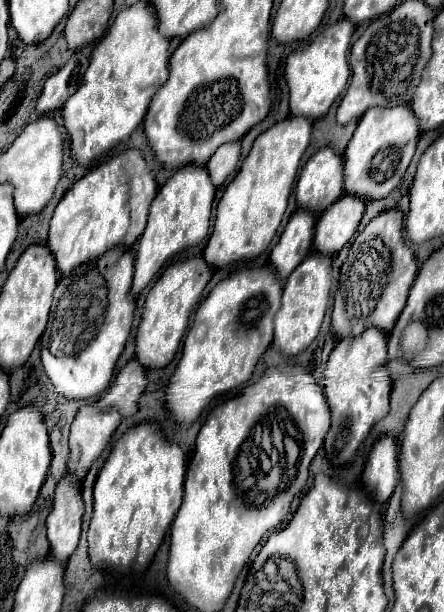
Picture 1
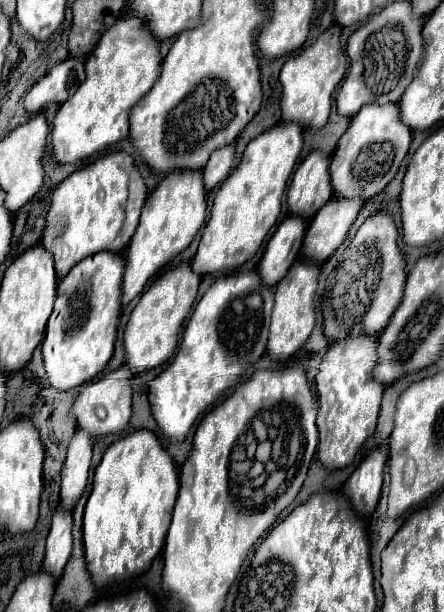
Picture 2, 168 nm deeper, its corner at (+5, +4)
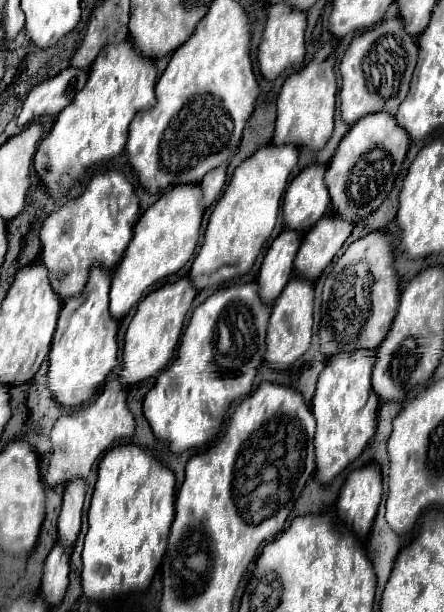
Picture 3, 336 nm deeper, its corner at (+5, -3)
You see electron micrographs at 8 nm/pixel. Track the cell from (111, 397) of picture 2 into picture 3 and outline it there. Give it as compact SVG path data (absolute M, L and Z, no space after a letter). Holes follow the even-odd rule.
M112 379L104 385L104 389L90 401L88 405L76 409L74 413L62 415L52 427L52 455L50 467L46 473L48 485L68 483L74 477L86 477L96 463L96 459L110 447L112 441L130 437L134 433L134 417L126 405L126 389L118 379Z

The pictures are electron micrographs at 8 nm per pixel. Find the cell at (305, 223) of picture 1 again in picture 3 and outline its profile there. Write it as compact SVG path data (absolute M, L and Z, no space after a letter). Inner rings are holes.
M286 229L270 245L258 273L258 291L266 303L272 303L292 277L292 263L300 243L302 235L298 231Z

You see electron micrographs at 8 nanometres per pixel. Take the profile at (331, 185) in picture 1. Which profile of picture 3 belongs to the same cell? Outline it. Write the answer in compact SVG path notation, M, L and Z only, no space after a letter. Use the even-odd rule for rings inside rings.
M314 163L294 177L282 203L286 229L306 233L326 213L330 207L330 195L324 183L324 173L326 167Z

